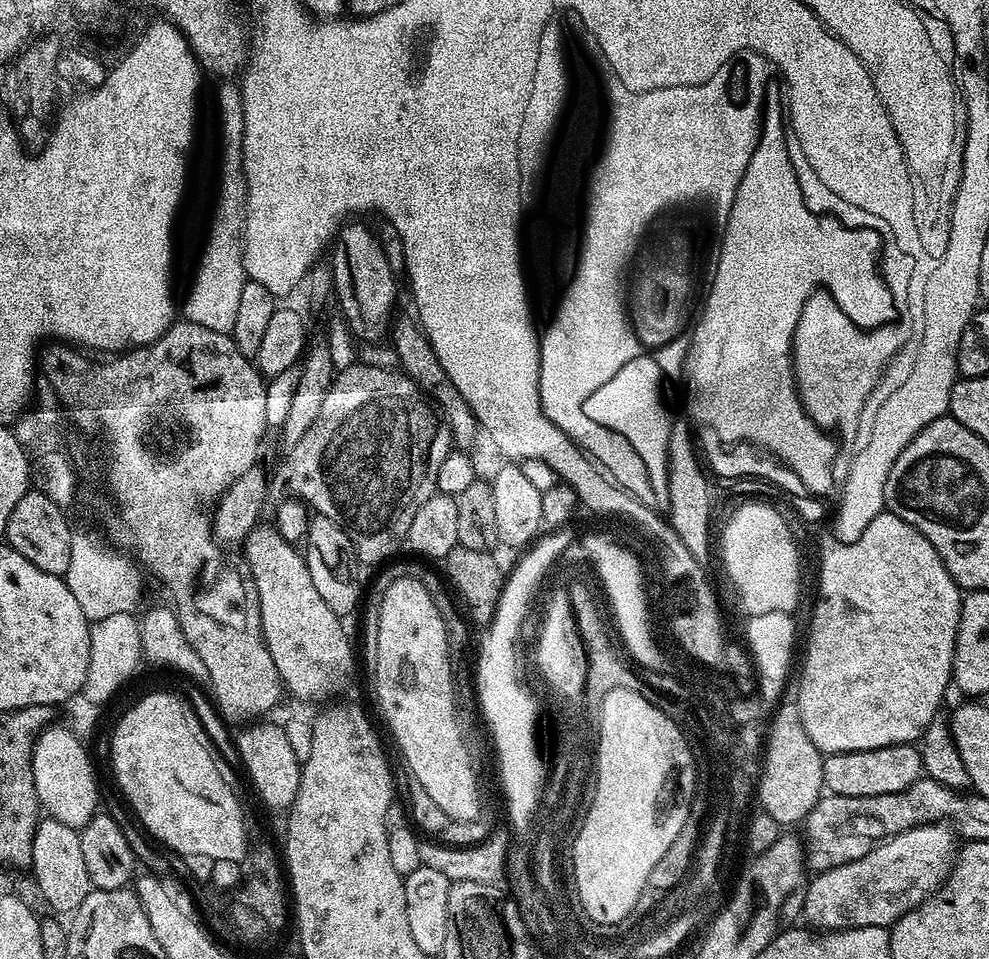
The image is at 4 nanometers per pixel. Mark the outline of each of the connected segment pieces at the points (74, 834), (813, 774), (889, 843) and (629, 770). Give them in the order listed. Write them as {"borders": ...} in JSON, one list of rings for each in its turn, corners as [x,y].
{"borders":[[[[51,818],[41,819],[34,834],[30,875],[36,879],[40,896],[53,908],[49,908],[53,913],[75,913],[76,908],[86,902],[88,893],[93,891],[90,874],[86,874],[86,862],[82,858],[79,831]]],[[[781,703],[772,717],[766,728],[762,767],[758,772],[759,807],[766,814],[770,814],[774,822],[782,826],[796,823],[799,825],[807,820],[810,810],[814,810],[814,806],[825,791],[824,756],[810,738],[810,734],[806,734],[806,726],[800,717],[799,704]]],[[[943,822],[918,826],[914,830],[906,830],[894,838],[884,840],[877,848],[870,850],[870,854],[854,862],[846,862],[846,866],[838,866],[813,875],[803,891],[803,919],[805,921],[808,919],[807,923],[816,930],[839,930],[862,926],[888,928],[897,920],[901,920],[907,912],[917,908],[923,900],[927,900],[944,883],[944,878],[950,870],[950,861],[954,856],[951,835],[953,836],[953,833],[949,825]]],[[[614,691],[604,699],[602,704],[602,747],[599,756],[599,789],[594,794],[592,805],[589,806],[589,810],[585,814],[580,833],[577,834],[576,840],[573,842],[573,876],[576,879],[578,898],[584,907],[585,914],[594,922],[612,924],[621,923],[635,910],[636,903],[639,902],[639,897],[635,892],[640,892],[642,877],[647,875],[650,870],[654,870],[658,858],[662,858],[662,854],[666,854],[666,850],[670,850],[670,842],[674,842],[674,838],[678,838],[678,830],[682,830],[682,826],[690,814],[692,796],[696,792],[697,773],[696,763],[693,760],[692,751],[688,747],[687,738],[681,725],[670,719],[666,714],[662,714],[662,710],[658,710],[658,706],[650,706],[650,702],[646,702],[646,698],[642,698],[642,694],[634,696],[631,692]]]]}

